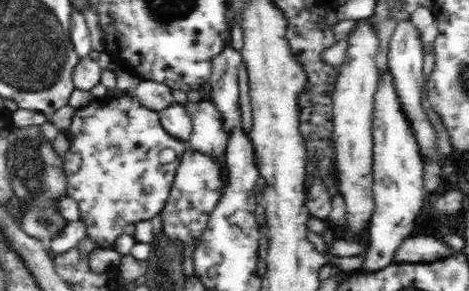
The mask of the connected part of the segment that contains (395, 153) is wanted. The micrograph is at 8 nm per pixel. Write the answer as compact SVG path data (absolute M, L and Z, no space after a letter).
M389 68L379 75L378 92L375 94L374 125L373 125L373 165L372 165L372 191L374 196L374 215L372 215L370 231L367 238L370 243L367 245L366 257L360 268L374 273L384 269L385 266L394 263L392 257L395 255L399 245L412 235L416 227L416 219L422 217L422 207L424 207L424 168L421 149L418 148L416 137L413 134L412 125L408 116L402 111L400 101L397 98L396 89L393 88L393 78L389 73Z

